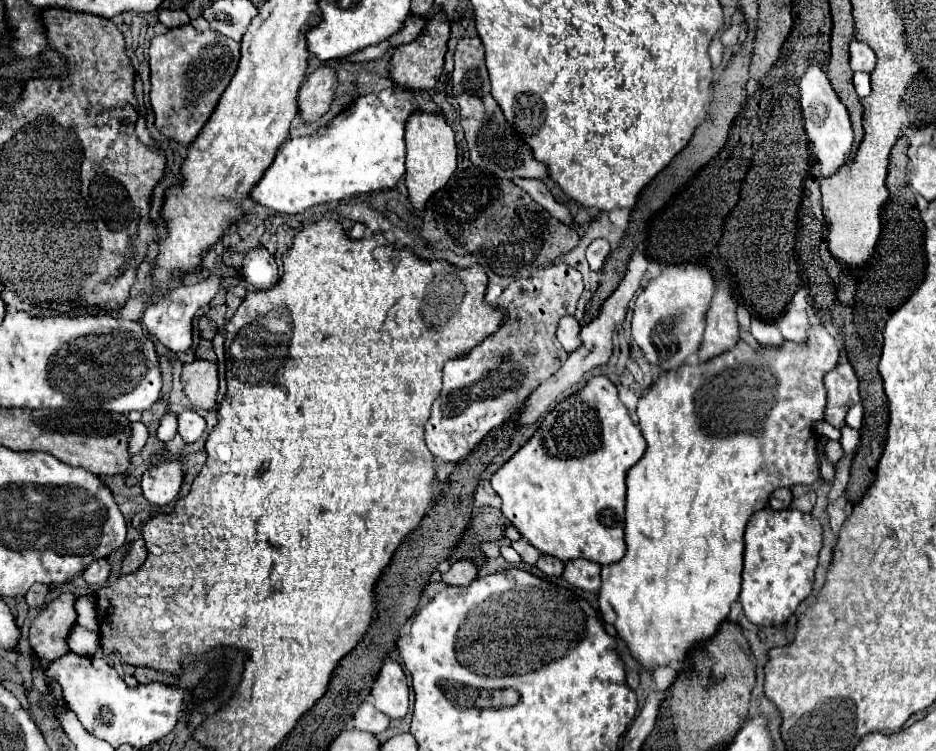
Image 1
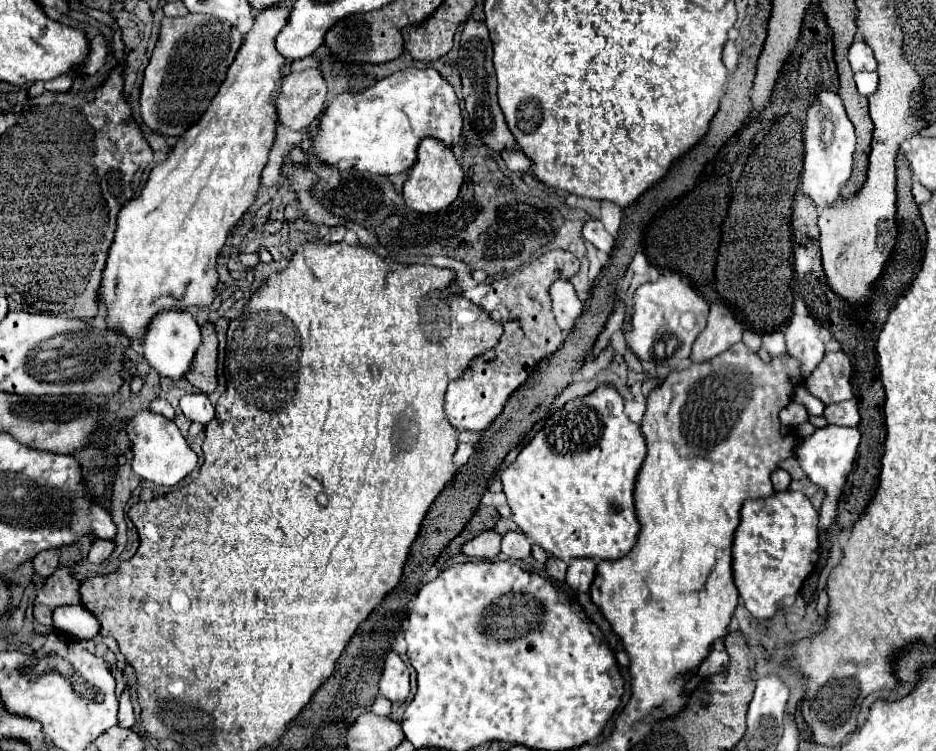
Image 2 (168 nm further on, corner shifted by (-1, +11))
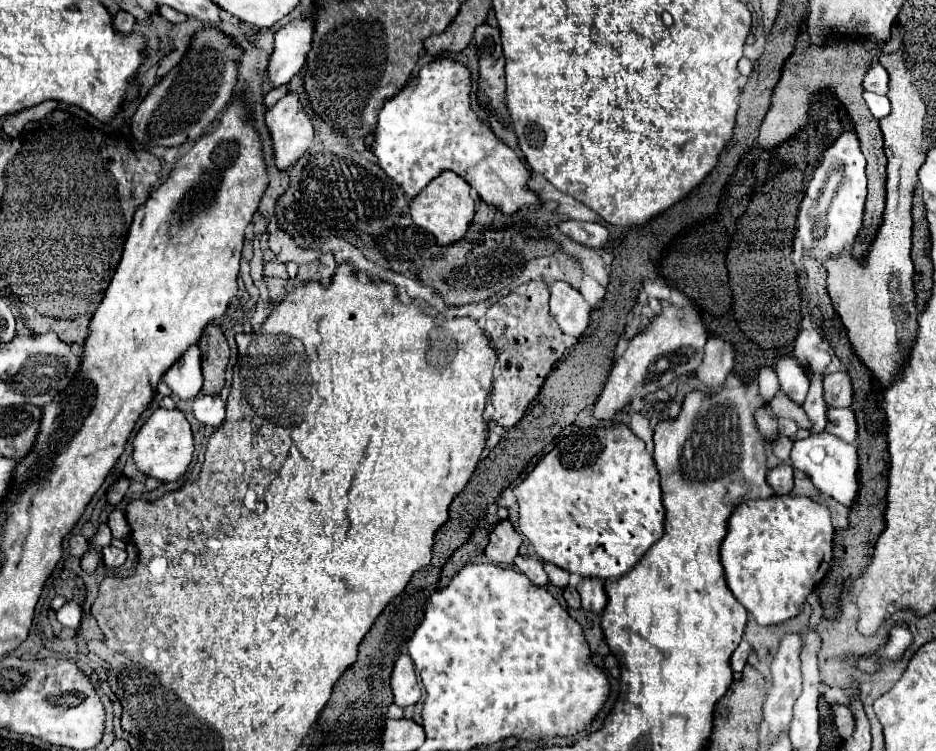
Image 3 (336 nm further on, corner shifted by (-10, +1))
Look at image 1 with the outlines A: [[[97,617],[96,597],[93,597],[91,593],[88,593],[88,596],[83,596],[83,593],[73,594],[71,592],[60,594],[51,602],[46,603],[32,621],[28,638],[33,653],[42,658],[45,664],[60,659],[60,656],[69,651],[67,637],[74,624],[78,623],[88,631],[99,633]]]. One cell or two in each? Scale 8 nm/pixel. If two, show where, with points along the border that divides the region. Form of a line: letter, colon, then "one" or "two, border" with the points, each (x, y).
A: two, border (79, 594), (74, 604), (77, 622)

